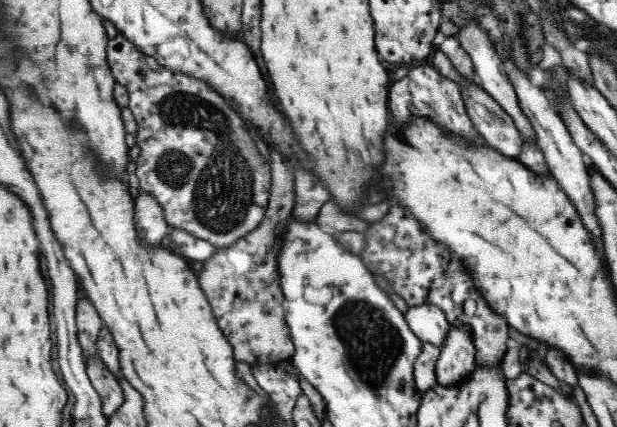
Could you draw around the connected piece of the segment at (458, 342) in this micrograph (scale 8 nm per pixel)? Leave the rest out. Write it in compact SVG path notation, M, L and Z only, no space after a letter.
M451 326L441 355L437 360L436 375L443 386L467 383L477 369L477 346L473 342L473 330L467 326Z

